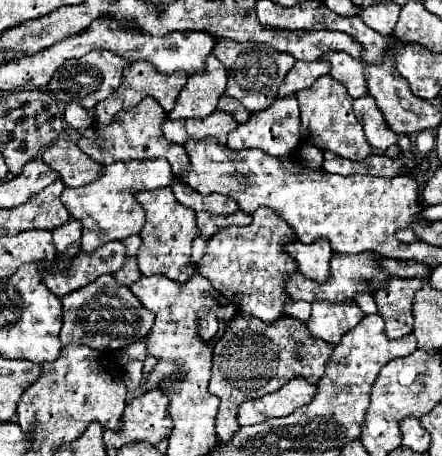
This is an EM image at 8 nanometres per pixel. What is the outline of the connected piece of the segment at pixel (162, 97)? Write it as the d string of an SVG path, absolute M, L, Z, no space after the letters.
M138 60L138 62L132 62L124 68L124 74L122 74L122 84L118 86L118 90L114 90L114 94L110 94L106 100L102 100L100 104L96 104L96 108L92 110L94 112L94 120L98 126L108 126L108 122L112 122L114 114L120 112L120 110L126 110L130 106L136 106L140 104L142 98L146 96L152 96L162 108L164 112L172 112L174 108L174 102L180 94L180 90L184 88L186 84L186 74L184 72L176 72L176 74L160 74L152 64L144 62L144 60Z

